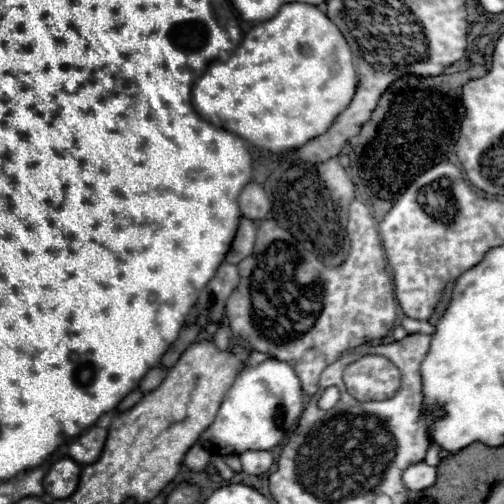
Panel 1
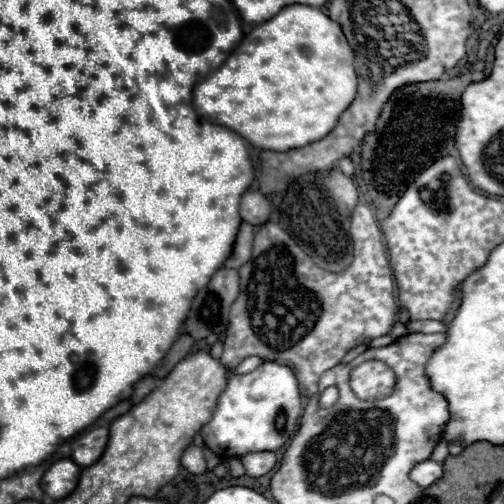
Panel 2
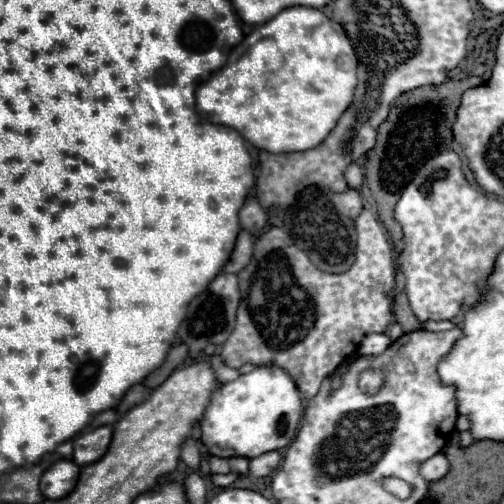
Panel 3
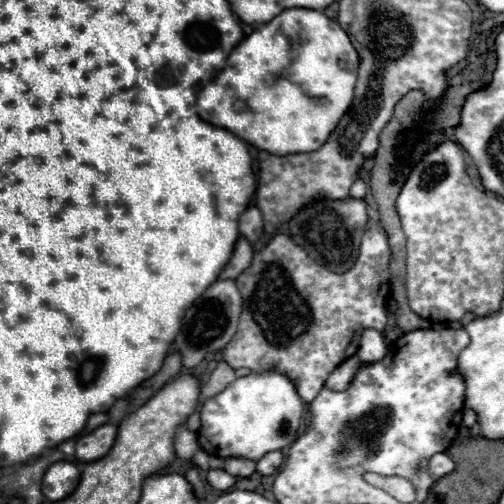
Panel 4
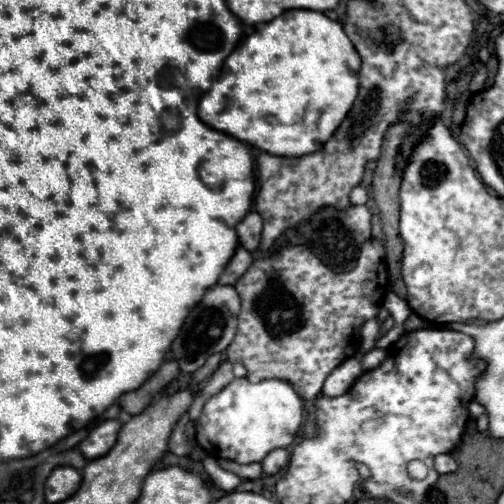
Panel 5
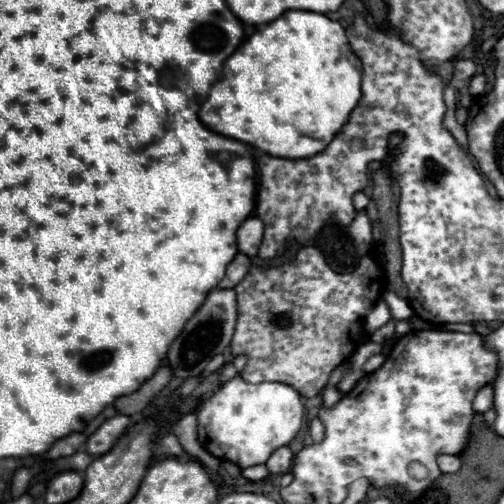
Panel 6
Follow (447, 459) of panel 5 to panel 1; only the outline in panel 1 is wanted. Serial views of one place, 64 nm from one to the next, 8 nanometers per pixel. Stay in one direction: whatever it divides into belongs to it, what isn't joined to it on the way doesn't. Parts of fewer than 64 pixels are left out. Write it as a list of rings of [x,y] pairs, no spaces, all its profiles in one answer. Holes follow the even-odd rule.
[[[424,462],[414,464],[414,466],[406,468],[402,480],[404,480],[404,486],[408,488],[408,492],[420,492],[420,490],[430,488],[434,484],[434,480],[436,480],[436,468],[428,466]]]

